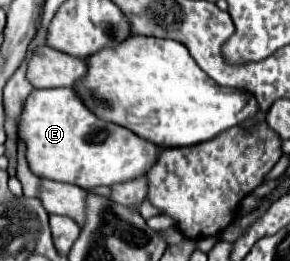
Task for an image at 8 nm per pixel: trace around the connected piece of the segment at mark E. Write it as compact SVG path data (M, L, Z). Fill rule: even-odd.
M35 89L25 101L19 133L27 143L29 167L37 177L71 183L81 189L143 177L159 159L155 143L95 117L75 89Z

